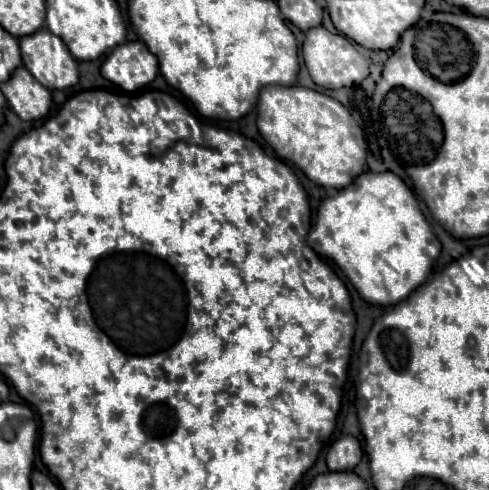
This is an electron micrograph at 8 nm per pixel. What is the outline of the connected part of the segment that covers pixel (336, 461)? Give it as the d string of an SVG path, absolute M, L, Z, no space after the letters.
M342 436L338 438L328 454L326 454L326 464L332 472L336 470L352 470L362 458L362 450L360 450L360 444L354 436Z

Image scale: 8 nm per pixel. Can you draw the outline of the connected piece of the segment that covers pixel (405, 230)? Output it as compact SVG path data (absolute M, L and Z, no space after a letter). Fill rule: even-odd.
M362 172L354 184L340 190L336 196L322 200L306 242L316 254L332 260L366 302L382 306L408 298L422 282L426 282L432 264L440 254L440 242L422 216L414 192L394 172Z

